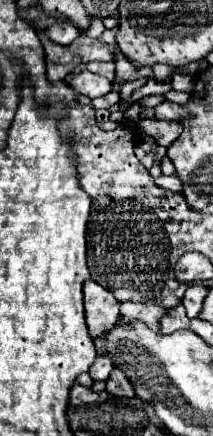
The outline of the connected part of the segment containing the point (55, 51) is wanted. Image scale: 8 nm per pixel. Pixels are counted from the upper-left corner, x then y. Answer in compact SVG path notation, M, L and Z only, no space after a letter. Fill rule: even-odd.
M38 32L38 36L46 50L46 70L50 82L64 80L80 64L94 60L100 62L114 60L114 54L108 50L108 46L102 44L100 40L92 40L90 36L82 36L82 40L74 40L70 46L50 42L44 32Z

